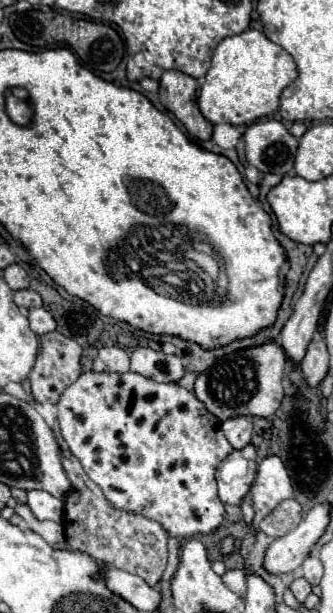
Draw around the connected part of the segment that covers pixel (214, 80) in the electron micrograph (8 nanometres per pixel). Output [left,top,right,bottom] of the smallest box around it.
[197,29,297,125]

